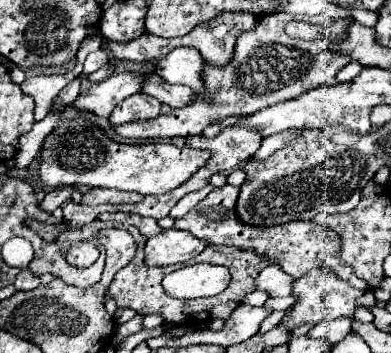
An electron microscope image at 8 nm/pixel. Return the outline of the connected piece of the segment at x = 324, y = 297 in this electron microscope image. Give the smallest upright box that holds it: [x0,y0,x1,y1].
[281,270,375,330]

